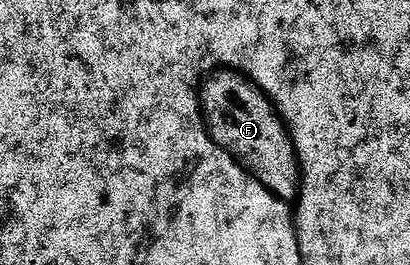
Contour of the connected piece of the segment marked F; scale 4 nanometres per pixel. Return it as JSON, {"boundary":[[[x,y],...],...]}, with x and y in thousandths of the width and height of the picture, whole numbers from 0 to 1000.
{"boundary":[[[578,264],[532,268],[541,272],[517,275],[488,317],[488,389],[502,494],[661,732],[685,743],[688,721],[715,728],[732,694],[727,589],[676,408],[607,287]]]}

